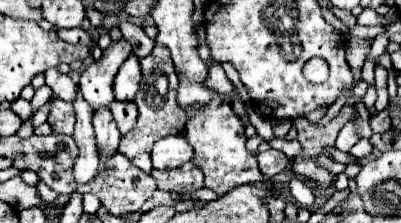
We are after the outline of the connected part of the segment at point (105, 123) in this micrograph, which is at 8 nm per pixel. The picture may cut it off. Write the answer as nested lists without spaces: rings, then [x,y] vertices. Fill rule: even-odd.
[[[99,109],[99,113],[93,113],[91,121],[93,121],[97,145],[101,147],[101,169],[99,169],[99,173],[103,173],[103,159],[117,151],[121,133],[119,133],[109,109]]]

